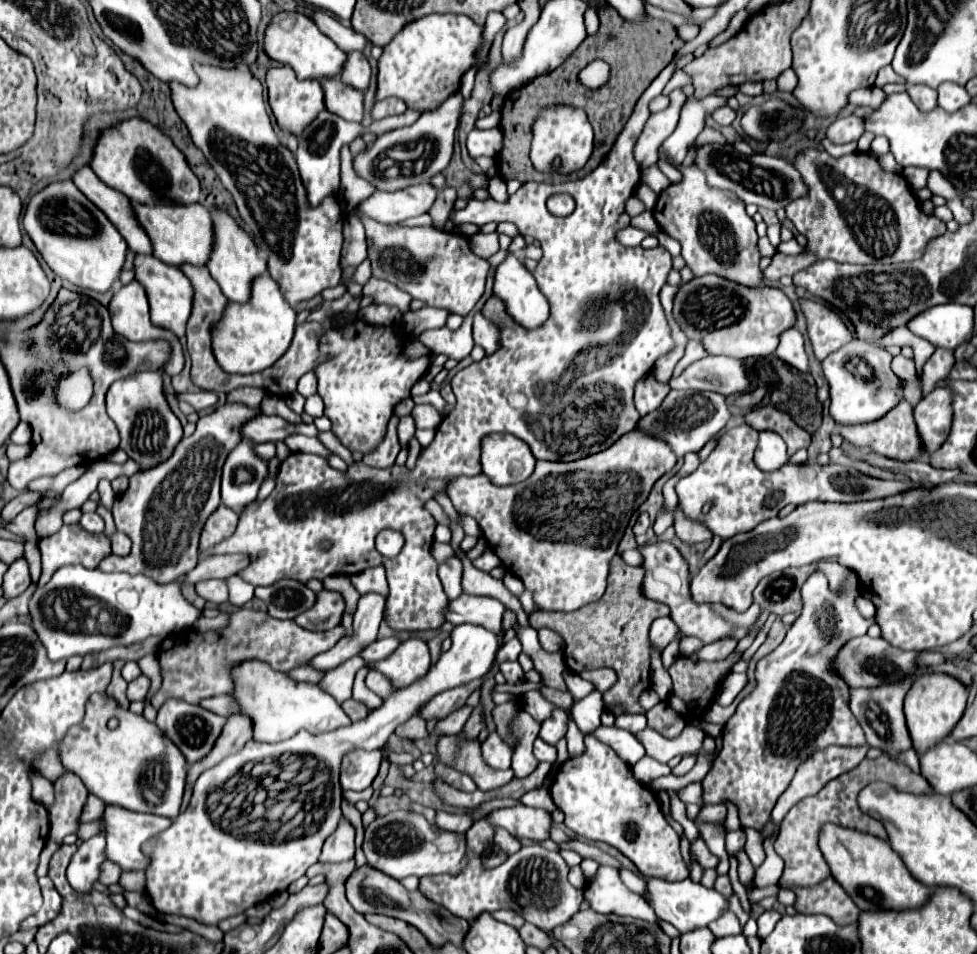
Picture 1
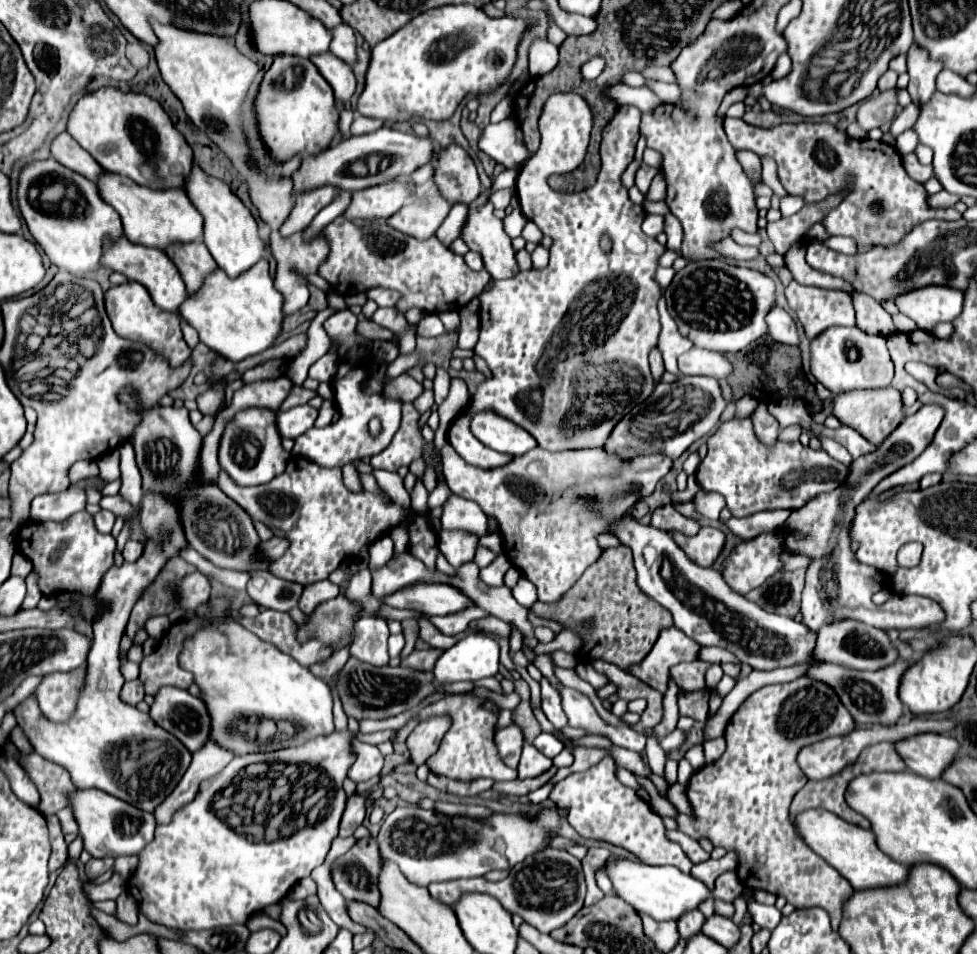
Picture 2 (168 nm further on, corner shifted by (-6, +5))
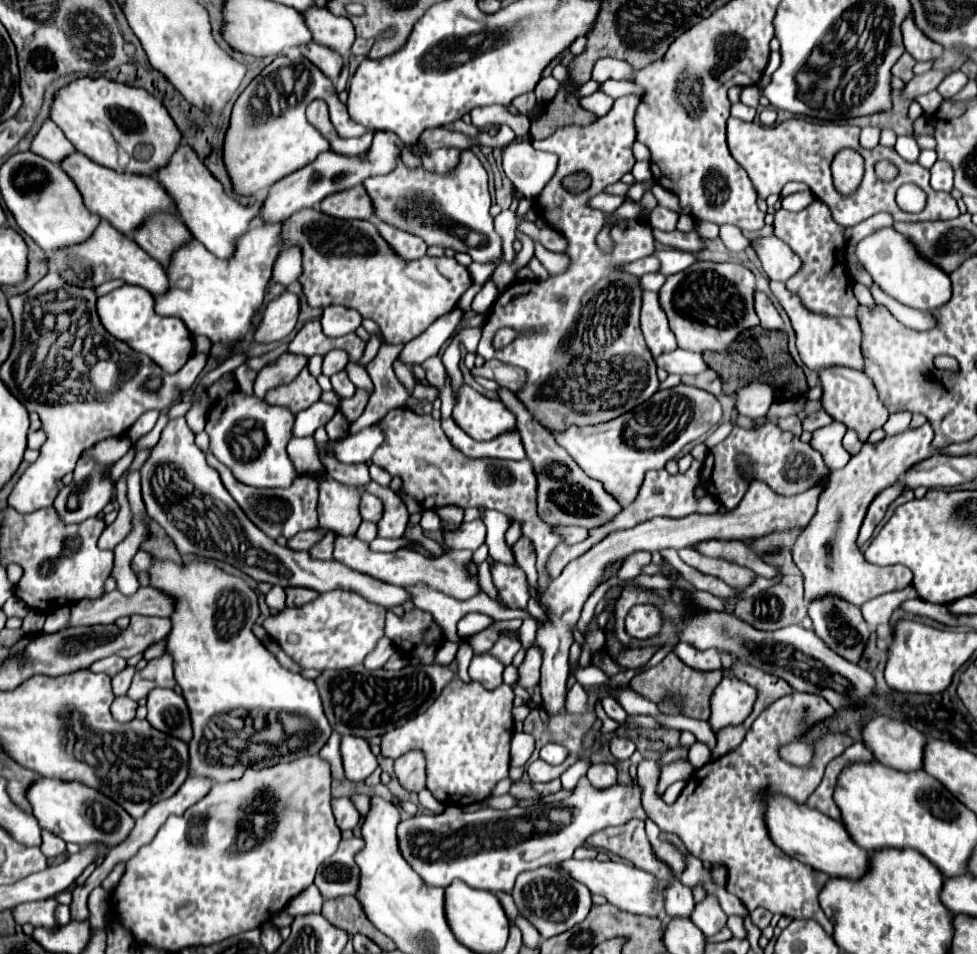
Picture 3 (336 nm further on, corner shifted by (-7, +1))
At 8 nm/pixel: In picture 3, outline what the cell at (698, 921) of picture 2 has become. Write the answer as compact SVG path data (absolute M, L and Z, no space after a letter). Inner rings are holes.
M677 878L665 886L663 890L663 904L665 904L665 912L667 916L685 916L689 918L693 906L695 906L695 900L693 900L693 894L691 894L691 888L683 886Z

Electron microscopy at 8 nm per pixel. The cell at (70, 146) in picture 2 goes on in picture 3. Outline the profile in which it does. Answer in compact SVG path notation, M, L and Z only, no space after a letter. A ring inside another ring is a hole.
M45 120L37 134L33 136L31 142L31 152L51 160L51 162L61 162L69 152L73 152L71 142L65 138L61 128L53 120Z

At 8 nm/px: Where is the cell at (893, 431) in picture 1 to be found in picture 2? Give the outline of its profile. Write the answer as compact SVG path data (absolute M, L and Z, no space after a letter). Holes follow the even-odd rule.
M886 388L886 390L854 390L850 394L836 396L832 406L834 406L834 416L844 426L854 428L868 442L872 442L876 446L880 446L902 424L902 420L906 418L902 394L898 390L894 390L894 388Z

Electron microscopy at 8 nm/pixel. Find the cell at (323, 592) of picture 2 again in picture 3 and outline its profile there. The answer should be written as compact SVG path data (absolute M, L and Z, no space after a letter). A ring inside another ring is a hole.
M285 588L285 594L287 594L285 600L287 606L303 606L305 602L311 602L315 600L315 596L319 596L315 590L309 588Z

